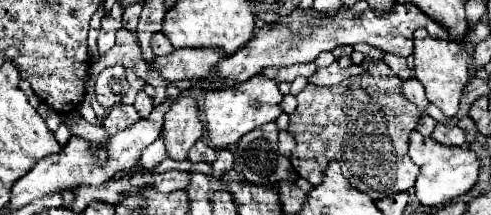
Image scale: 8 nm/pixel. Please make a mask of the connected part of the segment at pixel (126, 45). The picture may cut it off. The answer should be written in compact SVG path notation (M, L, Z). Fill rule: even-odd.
M118 30L118 34L116 34L116 46L92 66L90 76L96 76L106 66L114 66L114 64L124 64L126 68L134 70L138 76L142 76L142 80L146 80L148 84L152 84L156 88L156 94L154 94L154 102L156 104L162 98L166 98L166 86L168 86L166 80L162 80L156 74L152 74L152 70L148 68L148 64L142 60L142 52L140 52L138 40L128 30Z

